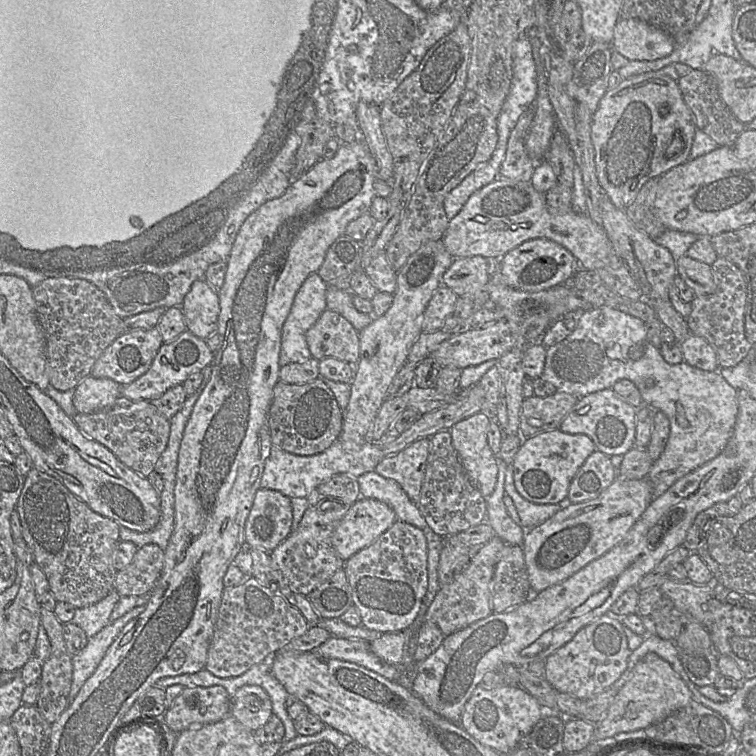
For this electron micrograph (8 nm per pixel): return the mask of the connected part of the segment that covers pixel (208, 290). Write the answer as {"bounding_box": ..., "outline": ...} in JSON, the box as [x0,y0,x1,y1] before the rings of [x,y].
{"bounding_box":[180,279,218,340],"outline":[[[199,279],[191,285],[180,308],[186,330],[196,337],[206,340],[217,332],[218,293],[204,279]]]}

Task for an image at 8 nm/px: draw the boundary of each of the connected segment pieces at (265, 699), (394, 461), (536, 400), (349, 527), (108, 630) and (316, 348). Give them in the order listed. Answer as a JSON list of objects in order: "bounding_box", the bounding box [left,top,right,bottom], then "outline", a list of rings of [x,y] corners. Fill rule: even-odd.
[{"bounding_box":[230,686,272,732],"outline":[[[242,686],[230,700],[230,715],[252,732],[262,727],[272,714],[271,700],[260,686]]]},{"bounding_box":[374,438,429,505],"outline":[[[429,438],[418,439],[396,454],[383,457],[374,471],[396,481],[417,505],[420,501],[429,449]]]},{"bounding_box":[519,391,580,439],"outline":[[[556,391],[546,397],[530,396],[521,404],[519,429],[523,439],[558,429],[580,397]]]},{"bounding_box":[331,498,397,561],"outline":[[[359,498],[335,528],[331,543],[337,555],[346,561],[369,546],[397,521],[394,510],[386,503]]]},{"bounding_box":[69,604,146,704],"outline":[[[146,604],[136,606],[117,620],[111,621],[96,635],[90,637],[86,646],[72,658],[73,674],[69,694],[69,704],[76,697],[85,681],[96,670],[108,648],[122,631],[124,626],[131,619],[142,613],[145,606]]]},{"bounding_box":[305,309,358,365],"outline":[[[325,309],[305,338],[312,358],[334,358],[351,365],[357,362],[358,332],[336,312]]]}]

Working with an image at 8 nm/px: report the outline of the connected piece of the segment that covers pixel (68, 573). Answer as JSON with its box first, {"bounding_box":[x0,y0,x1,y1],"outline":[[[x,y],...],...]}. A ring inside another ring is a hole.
{"bounding_box":[16,467,120,608],"outline":[[[35,467],[25,476],[16,509],[22,538],[46,575],[49,590],[57,601],[82,608],[99,602],[115,589],[117,570],[112,555],[120,541],[120,525],[116,521],[96,513],[62,482]]]}

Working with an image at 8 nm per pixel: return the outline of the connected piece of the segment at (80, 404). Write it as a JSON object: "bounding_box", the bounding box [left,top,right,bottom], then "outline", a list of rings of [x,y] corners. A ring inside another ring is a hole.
{"bounding_box":[73,376,121,414],"outline":[[[87,376],[74,389],[73,405],[80,414],[91,414],[114,404],[121,397],[121,385],[108,378]]]}

